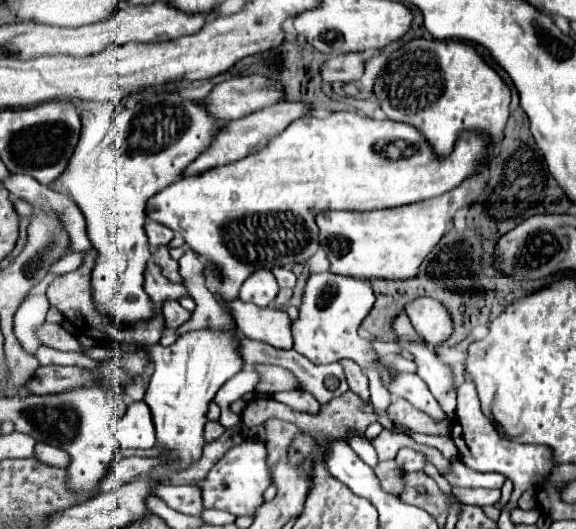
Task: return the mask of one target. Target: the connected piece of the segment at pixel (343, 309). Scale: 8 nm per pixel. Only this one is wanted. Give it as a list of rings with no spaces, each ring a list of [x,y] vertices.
[[[334,272],[312,274],[304,300],[300,306],[300,318],[292,322],[294,350],[306,356],[314,364],[332,364],[344,358],[354,360],[370,380],[370,400],[378,410],[384,410],[390,404],[390,392],[382,386],[378,372],[376,348],[370,340],[358,336],[358,326],[366,318],[374,304],[374,290],[370,280],[358,280],[358,276],[338,276]]]

